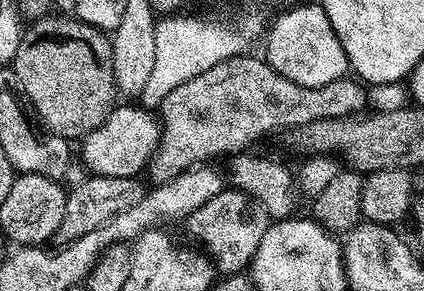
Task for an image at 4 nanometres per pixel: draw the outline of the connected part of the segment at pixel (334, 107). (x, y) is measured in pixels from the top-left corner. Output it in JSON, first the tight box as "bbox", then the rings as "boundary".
{"bbox":[145,52,369,183],"boundary":[[[240,52],[234,58],[221,60],[221,64],[213,64],[209,72],[201,72],[201,76],[193,76],[193,80],[185,80],[185,84],[177,84],[177,88],[173,88],[173,92],[163,98],[157,110],[157,122],[161,127],[159,143],[151,153],[145,174],[152,178],[152,183],[168,182],[173,180],[173,176],[181,176],[181,172],[210,163],[210,158],[215,158],[218,154],[230,156],[254,147],[251,145],[255,138],[265,137],[270,130],[279,132],[284,128],[326,118],[350,118],[358,115],[362,111],[359,109],[366,102],[369,102],[368,91],[364,83],[354,77],[344,76],[324,86],[305,88],[277,72],[262,57],[250,58],[246,52]]]}

